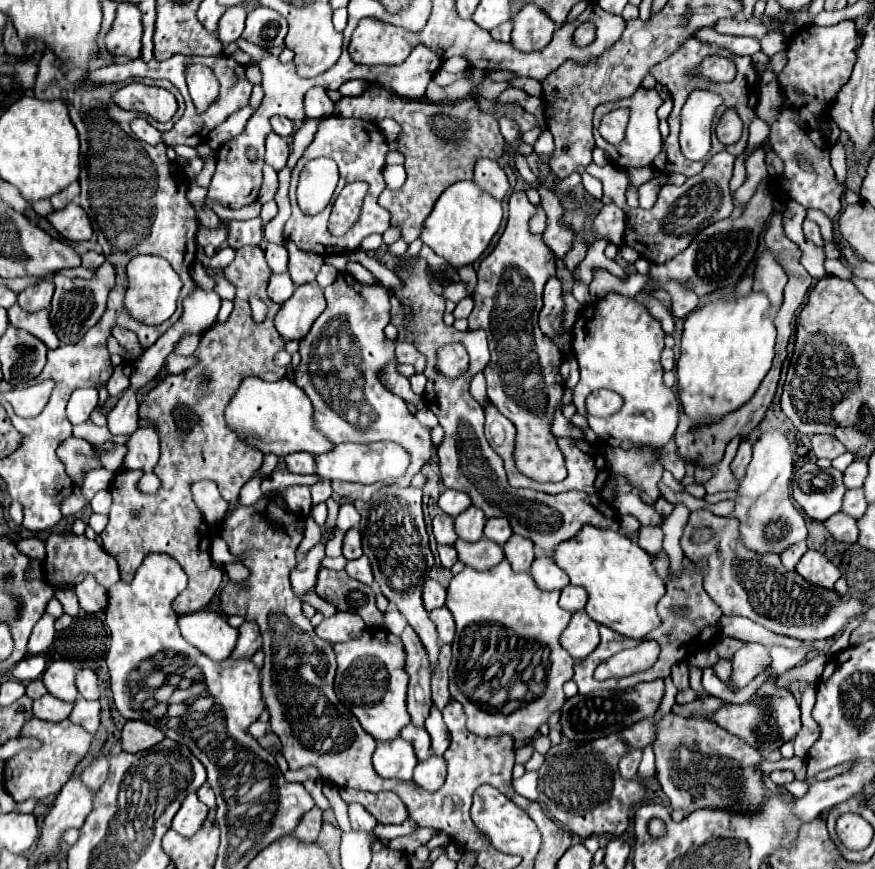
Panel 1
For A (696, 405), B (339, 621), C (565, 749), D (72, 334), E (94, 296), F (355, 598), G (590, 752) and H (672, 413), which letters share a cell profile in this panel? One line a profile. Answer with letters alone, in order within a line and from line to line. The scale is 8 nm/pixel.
A
B
C G
D E
F
H

